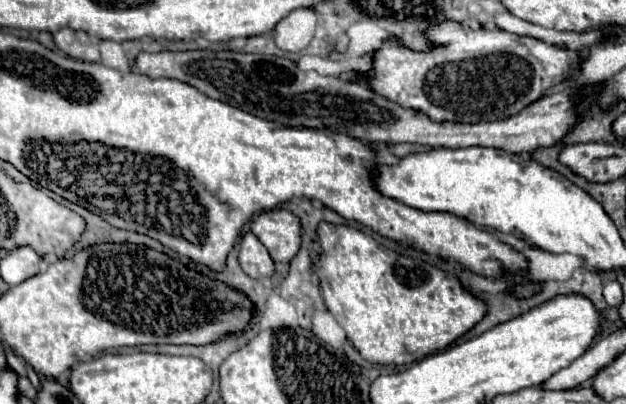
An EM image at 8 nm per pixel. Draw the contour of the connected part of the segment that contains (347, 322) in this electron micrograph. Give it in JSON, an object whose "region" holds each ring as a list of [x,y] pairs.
{"region":[[[322,222],[318,228],[318,240],[324,248],[316,270],[320,274],[320,288],[326,308],[336,318],[336,322],[346,330],[348,340],[360,352],[360,356],[372,364],[412,364],[430,356],[434,352],[444,350],[470,328],[474,328],[486,314],[486,302],[472,292],[468,292],[462,282],[430,262],[418,260],[418,278],[416,278],[416,260],[402,256],[400,270],[400,254],[384,248],[374,238],[362,234],[356,228],[348,226],[330,226]]]}

